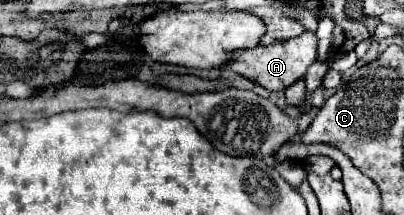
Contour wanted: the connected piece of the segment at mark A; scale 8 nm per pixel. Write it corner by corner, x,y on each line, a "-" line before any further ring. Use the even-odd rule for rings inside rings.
304,32
302,36
298,36
290,42
276,42
272,46
256,46
250,50
236,50
236,54
232,54
232,60
226,62
222,66
222,70
232,70
234,74
244,76
270,92
284,90
284,88
292,86
296,80
300,80
306,74
308,66
312,62
316,62
316,46
318,46
316,34

